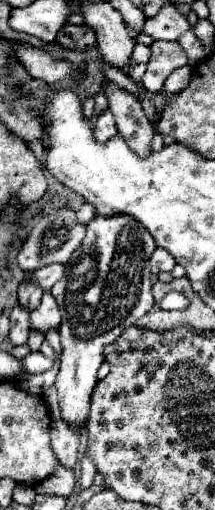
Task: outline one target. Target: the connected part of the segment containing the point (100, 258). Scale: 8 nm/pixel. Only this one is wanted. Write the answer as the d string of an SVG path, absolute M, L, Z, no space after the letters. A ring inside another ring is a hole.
M124 214L112 216L112 218L94 216L92 222L86 226L86 238L82 240L80 248L72 254L72 258L66 266L64 278L58 280L50 288L50 292L54 294L54 298L60 306L60 312L62 312L62 322L60 322L60 330L58 330L60 342L62 342L62 362L60 362L60 372L56 376L56 388L58 388L62 418L70 424L82 426L88 418L90 396L98 382L96 372L98 372L100 364L104 362L106 346L110 346L122 334L122 330L132 326L154 306L154 298L150 294L152 272L150 272L150 264L146 262L146 260L150 260L150 254L154 252L154 248L156 248L156 244L152 240L152 236L148 234L148 230L144 230L144 226L136 220L132 220L130 216L124 216Z

